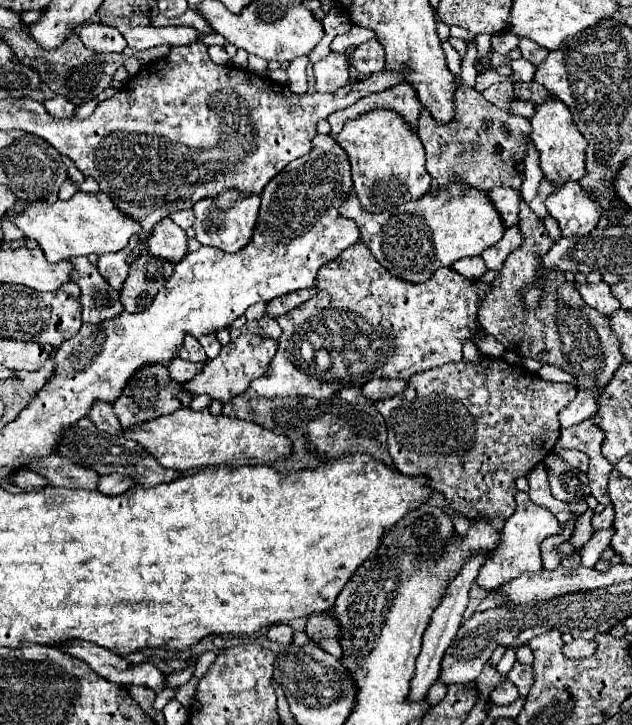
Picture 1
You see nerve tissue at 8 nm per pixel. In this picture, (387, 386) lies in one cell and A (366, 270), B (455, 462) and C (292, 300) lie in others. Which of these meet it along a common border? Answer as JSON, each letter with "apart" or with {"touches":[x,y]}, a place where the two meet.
{"A":{"touches":[384,378]},"B":{"touches":[393,395]},"C":"apart"}

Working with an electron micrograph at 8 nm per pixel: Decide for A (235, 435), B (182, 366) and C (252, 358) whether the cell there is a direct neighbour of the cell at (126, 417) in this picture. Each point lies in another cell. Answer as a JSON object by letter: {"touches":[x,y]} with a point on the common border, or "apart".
{"A":{"touches":[154,418]},"B":{"touches":[171,377]},"C":{"touches":[187,392]}}

